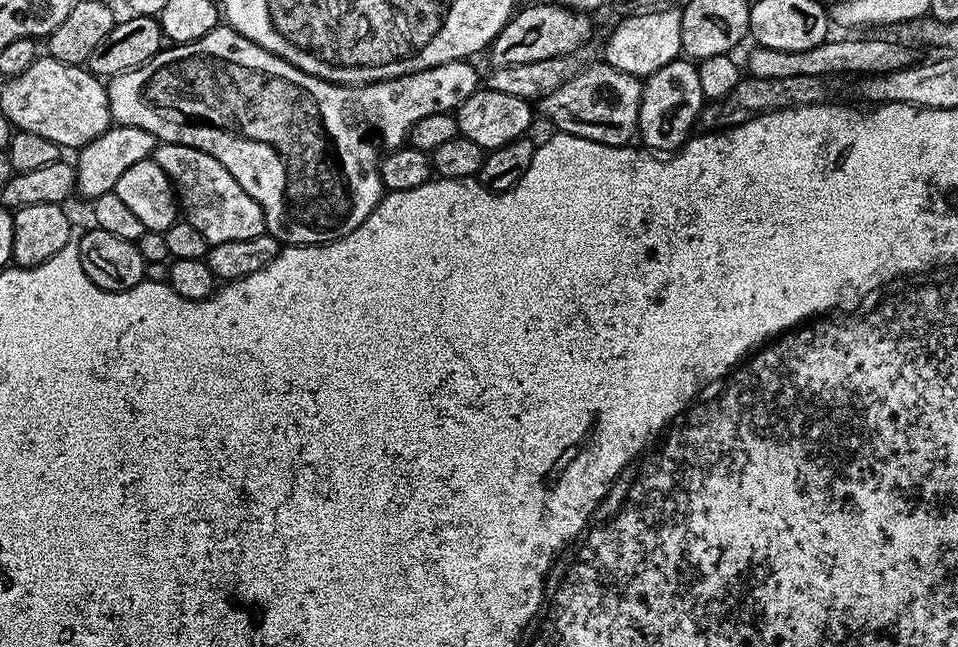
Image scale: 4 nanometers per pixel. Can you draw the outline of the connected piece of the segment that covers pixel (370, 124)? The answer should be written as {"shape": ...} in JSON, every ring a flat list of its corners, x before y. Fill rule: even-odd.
{"shape":[[218,26,214,30,210,30,210,34,206,34,201,40,195,40,189,44,172,44,161,47,159,54,150,58,142,66,111,77,107,81,106,87,112,119,117,125,126,128,141,128,156,137,157,141,190,146,218,158,218,162,222,162,222,166,226,166,226,170,230,170,230,174,234,174,238,186,242,186,242,190,246,190,246,194,250,194,250,198,254,198,254,202,258,202,258,206,262,206,267,235,279,240,281,245,295,246,298,244,328,244,331,240,337,240,358,230,358,226,362,226,362,222,366,222,368,215,376,209,378,202,386,194,380,177,382,149,405,147,412,128,419,120,430,114,452,112,459,108,462,102,466,102,466,98,470,98,470,94,477,92,481,84,482,76,476,73,475,66,468,60,451,60,442,66,434,66,430,70,406,74,393,80,379,80,376,84,351,86,331,84,330,81,318,78,314,74,306,74,302,70,298,70,298,66,270,54,270,50,262,50,262,46,250,42,250,38,246,38,238,30]]}

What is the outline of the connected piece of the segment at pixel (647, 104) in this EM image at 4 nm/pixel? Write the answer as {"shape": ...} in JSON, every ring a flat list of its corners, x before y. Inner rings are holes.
{"shape":[[688,58,666,62,662,70,654,70,643,81,642,102,638,110,638,140,645,149,656,154,672,154,684,147,693,135,706,99,699,81,697,65]]}

